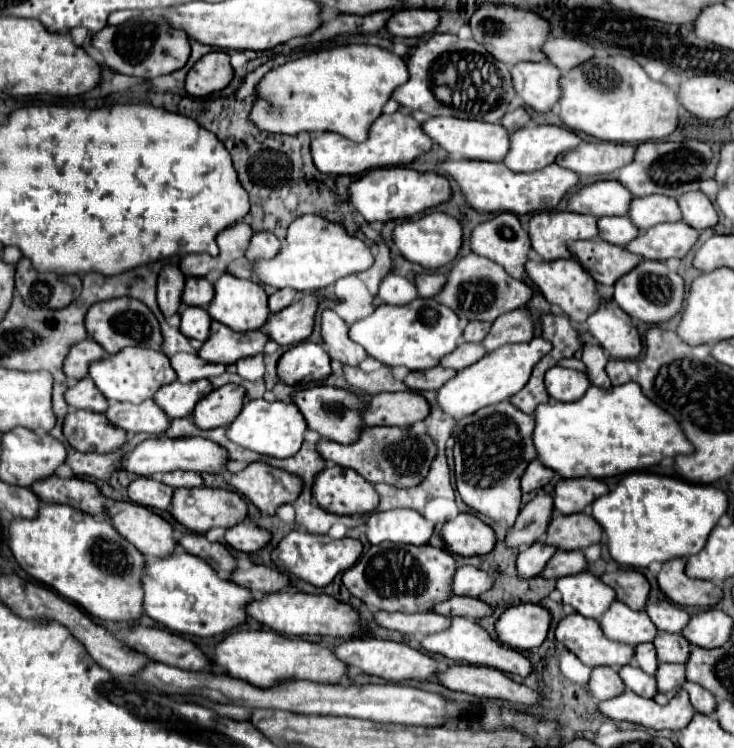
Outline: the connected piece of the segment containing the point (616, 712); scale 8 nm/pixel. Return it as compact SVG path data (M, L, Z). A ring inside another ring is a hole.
M684 689L668 705L658 705L652 699L644 699L634 691L624 691L622 695L602 701L598 709L614 721L630 721L646 729L670 729L682 731L694 717L694 707Z

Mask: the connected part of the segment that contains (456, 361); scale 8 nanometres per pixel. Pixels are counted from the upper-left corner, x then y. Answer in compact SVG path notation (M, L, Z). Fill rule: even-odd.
M462 343L456 351L446 355L440 365L442 367L452 367L452 369L460 371L460 369L466 369L466 367L474 365L484 355L486 355L486 349L484 349L482 343Z

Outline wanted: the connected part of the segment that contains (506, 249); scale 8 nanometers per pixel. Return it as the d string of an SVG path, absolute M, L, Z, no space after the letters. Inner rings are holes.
M500 213L496 217L492 217L490 221L476 225L472 231L472 237L470 237L470 247L474 253L502 265L510 277L514 277L518 281L522 281L526 277L524 265L528 261L530 239L528 239L528 233L522 229L522 225L514 213Z

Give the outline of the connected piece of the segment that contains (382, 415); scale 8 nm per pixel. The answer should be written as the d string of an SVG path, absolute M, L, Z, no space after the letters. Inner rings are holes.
M414 391L380 393L370 397L362 419L366 425L396 425L408 427L424 421L430 415L428 401Z

